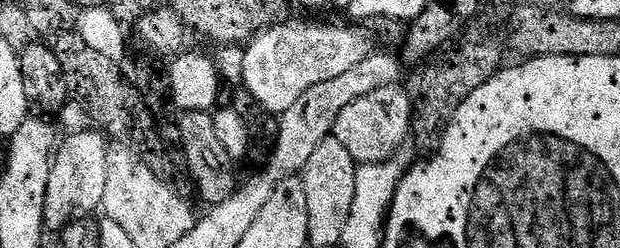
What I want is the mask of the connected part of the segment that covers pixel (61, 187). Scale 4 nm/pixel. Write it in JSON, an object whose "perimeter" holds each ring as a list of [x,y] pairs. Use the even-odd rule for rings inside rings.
{"perimeter":[[[88,129],[84,134],[75,132],[70,137],[64,137],[62,146],[55,151],[44,206],[44,224],[48,231],[58,231],[76,220],[86,219],[86,214],[102,207],[109,143],[102,133]]]}

